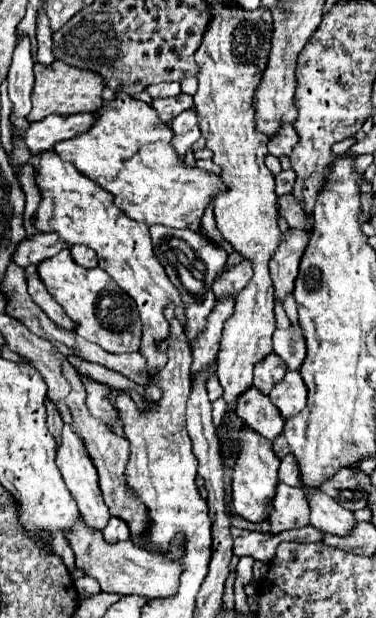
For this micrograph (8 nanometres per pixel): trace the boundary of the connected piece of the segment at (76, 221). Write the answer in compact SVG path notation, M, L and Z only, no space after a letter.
M53 150L41 152L41 168L35 174L35 182L43 194L41 206L37 208L35 228L39 232L57 232L69 244L85 244L95 250L99 266L137 304L143 322L143 338L139 352L147 360L147 374L155 376L167 362L167 356L159 352L159 342L169 336L163 310L171 304L181 308L181 296L177 294L177 288L169 282L161 262L157 262L153 254L149 228L133 222L131 218L125 218L125 214L113 204L113 196L109 192L95 186L89 178L81 176L75 166L63 162Z

